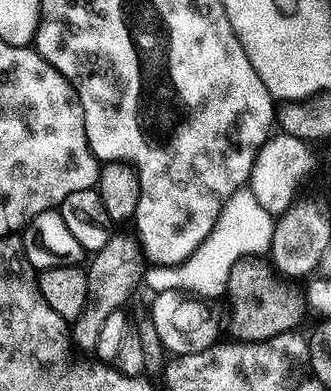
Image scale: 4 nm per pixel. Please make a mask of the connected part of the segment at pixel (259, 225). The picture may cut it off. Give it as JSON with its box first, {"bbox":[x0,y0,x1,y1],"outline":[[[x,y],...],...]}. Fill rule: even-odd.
{"bbox":[145,188,275,298],"outline":[[[249,188],[232,192],[232,196],[224,204],[212,232],[185,260],[175,266],[151,265],[145,271],[145,285],[154,290],[191,290],[202,298],[214,298],[226,294],[226,281],[232,268],[247,256],[262,256],[270,249],[275,215],[264,212],[256,196],[252,196]]]}

